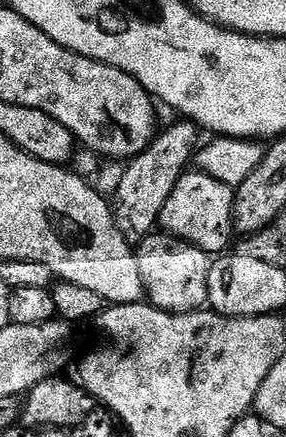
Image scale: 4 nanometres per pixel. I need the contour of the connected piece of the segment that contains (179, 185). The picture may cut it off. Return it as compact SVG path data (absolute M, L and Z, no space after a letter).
M185 172L174 186L170 198L166 200L159 219L159 229L181 238L210 256L220 256L229 249L234 239L232 213L234 212L236 191L212 176L201 172Z

